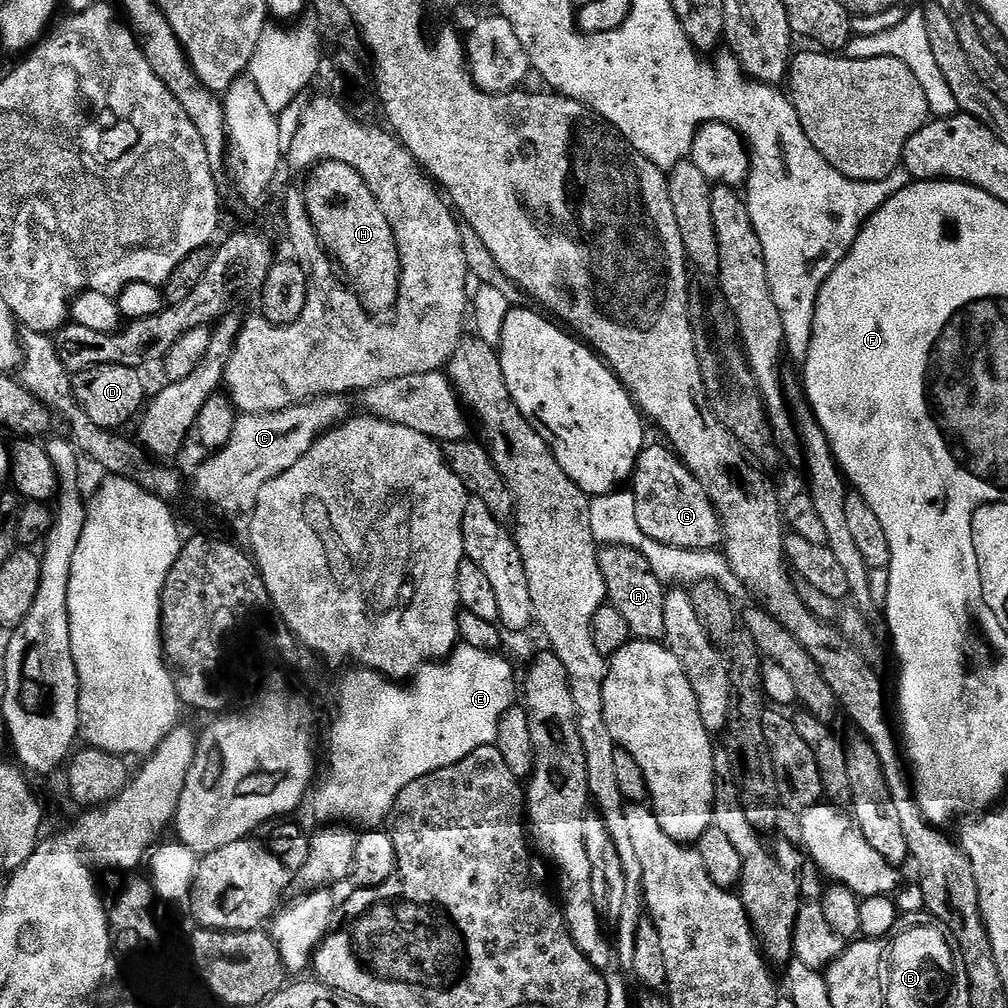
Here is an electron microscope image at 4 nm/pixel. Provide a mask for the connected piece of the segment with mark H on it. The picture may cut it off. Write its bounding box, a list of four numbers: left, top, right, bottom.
[302,160,400,314]

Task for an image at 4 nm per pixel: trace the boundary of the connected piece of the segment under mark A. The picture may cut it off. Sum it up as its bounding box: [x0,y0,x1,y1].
[600,544,665,641]

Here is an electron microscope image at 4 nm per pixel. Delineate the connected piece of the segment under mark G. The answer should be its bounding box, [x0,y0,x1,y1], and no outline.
[630,443,722,552]

